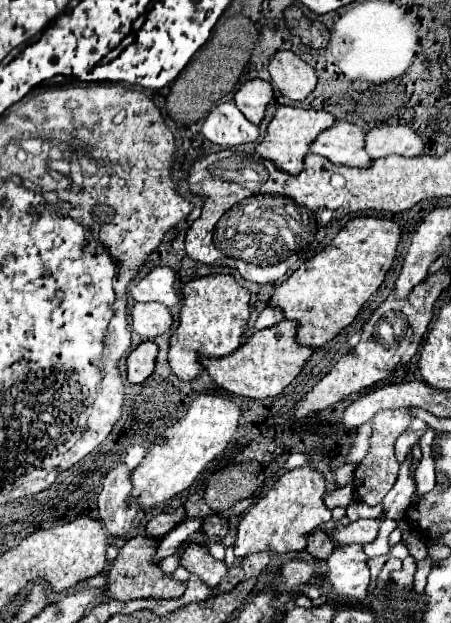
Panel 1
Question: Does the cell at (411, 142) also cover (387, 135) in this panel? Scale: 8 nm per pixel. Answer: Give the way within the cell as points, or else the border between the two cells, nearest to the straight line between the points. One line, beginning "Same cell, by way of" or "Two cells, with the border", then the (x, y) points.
Same cell, by way of (399, 134)

